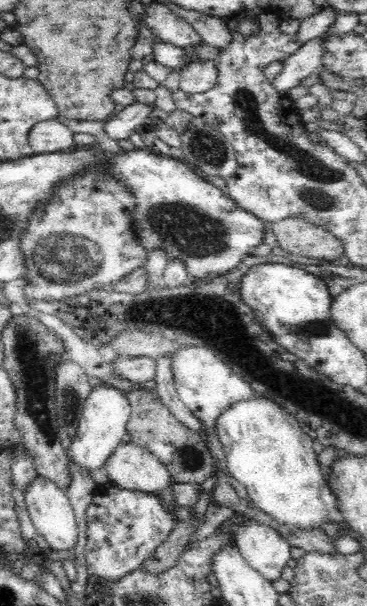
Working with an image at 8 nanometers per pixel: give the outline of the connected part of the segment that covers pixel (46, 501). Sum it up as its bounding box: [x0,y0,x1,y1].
[23,474,78,551]

